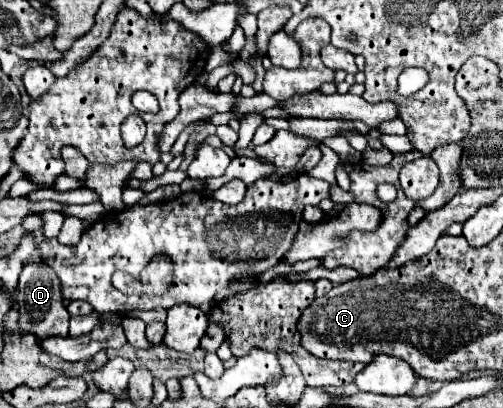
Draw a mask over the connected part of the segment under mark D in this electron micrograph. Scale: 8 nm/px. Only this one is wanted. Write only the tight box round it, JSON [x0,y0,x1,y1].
[16,262,70,340]

